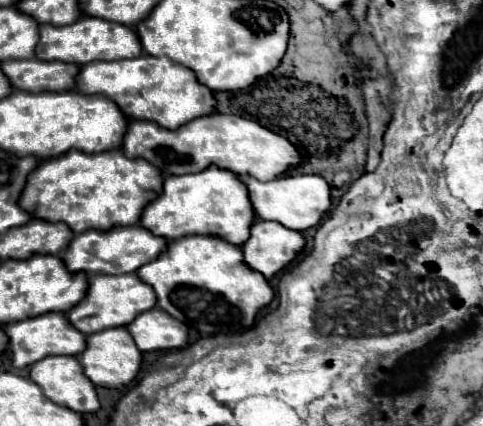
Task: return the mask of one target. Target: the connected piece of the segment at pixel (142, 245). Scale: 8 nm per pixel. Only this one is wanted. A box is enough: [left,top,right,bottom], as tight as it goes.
[61,227,167,275]

